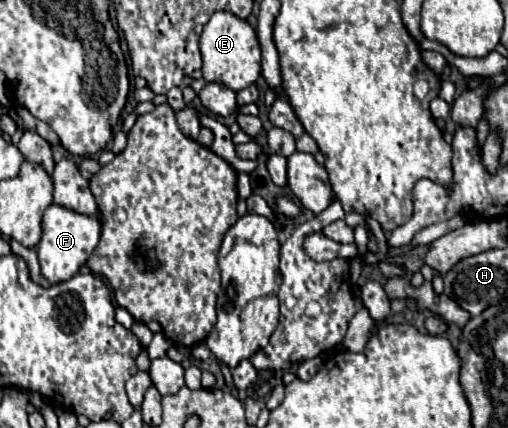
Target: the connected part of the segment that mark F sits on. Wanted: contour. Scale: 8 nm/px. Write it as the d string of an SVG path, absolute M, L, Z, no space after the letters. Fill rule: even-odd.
M56 203L50 205L44 211L44 217L42 217L42 239L40 239L38 247L36 247L42 275L50 283L68 281L70 277L74 277L80 271L80 267L88 261L88 257L94 251L94 247L98 245L100 229L102 227L100 227L100 219L98 217L80 215L80 213L74 213L72 209L66 209L66 207L56 205Z

